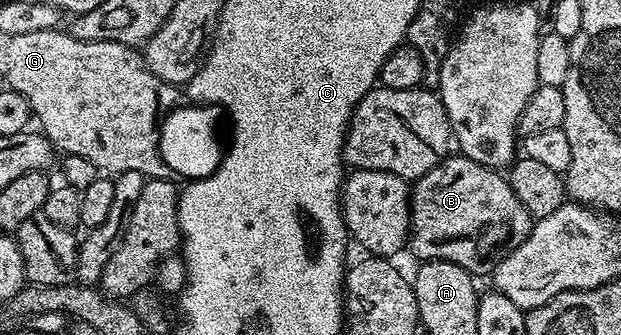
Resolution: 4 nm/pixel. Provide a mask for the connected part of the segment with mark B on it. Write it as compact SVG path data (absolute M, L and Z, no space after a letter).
M449 155L440 165L433 167L433 171L429 171L424 177L414 182L413 192L410 194L410 213L411 213L411 232L409 240L409 249L419 256L420 262L425 261L448 261L449 263L457 263L461 267L465 267L465 271L469 271L472 275L480 275L479 273L490 274L499 261L507 254L520 245L526 237L531 236L531 227L533 218L529 211L525 211L525 203L521 203L521 199L517 199L517 195L513 195L513 187L507 181L506 176L498 169L491 169L487 165L477 163L473 159L462 155Z

